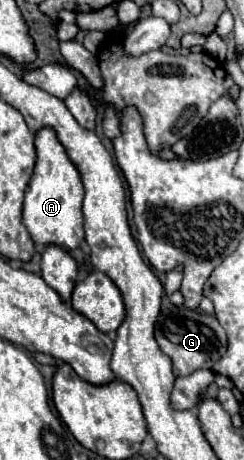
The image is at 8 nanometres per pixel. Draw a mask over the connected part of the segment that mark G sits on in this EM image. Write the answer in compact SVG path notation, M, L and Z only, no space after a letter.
M176 306L172 310L160 312L154 334L162 352L170 356L174 364L174 376L190 376L200 368L212 368L214 362L218 362L228 348L226 332L218 324L216 316L200 310L190 310L186 306Z

